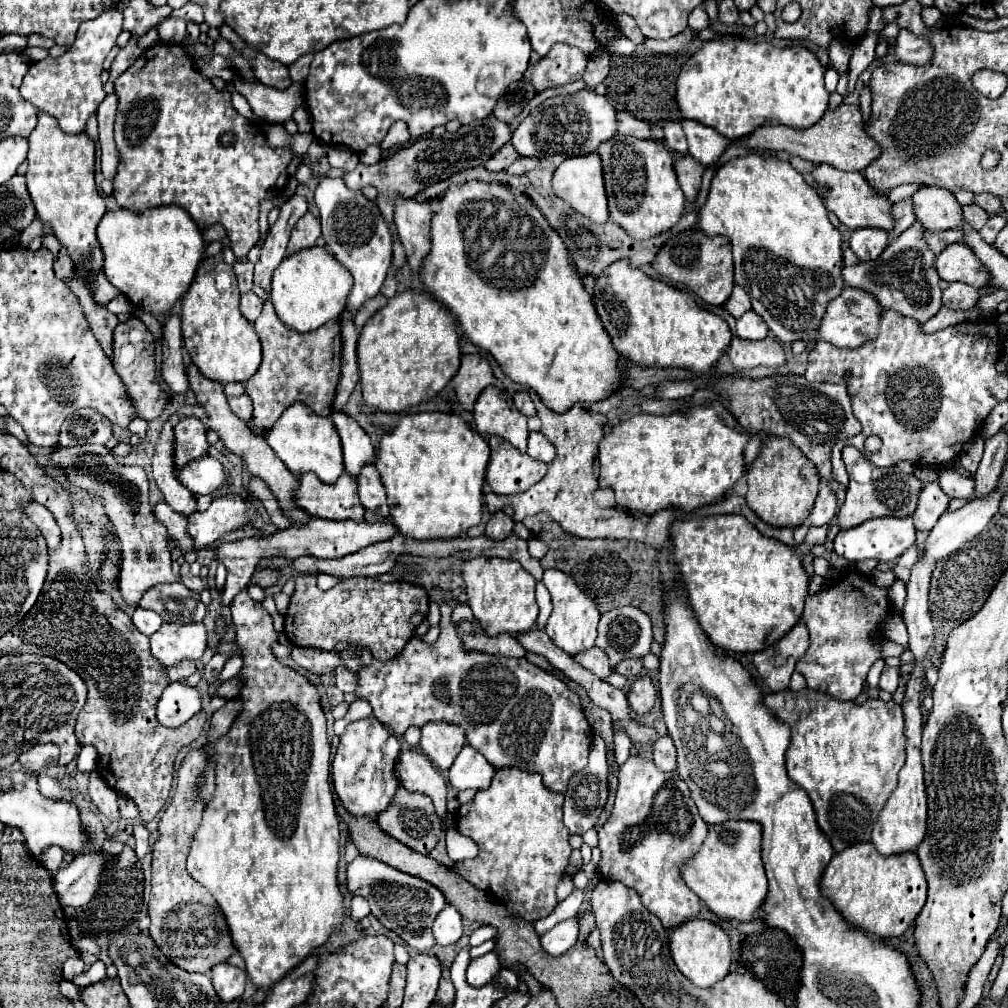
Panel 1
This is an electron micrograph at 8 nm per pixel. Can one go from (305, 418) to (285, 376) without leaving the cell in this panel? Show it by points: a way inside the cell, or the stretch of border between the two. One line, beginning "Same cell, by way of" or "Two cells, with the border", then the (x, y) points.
Two cells, with the border (265, 433), (275, 426), (275, 423), (285, 412), (285, 409), (288, 409), (296, 402), (308, 405), (321, 417), (330, 417)

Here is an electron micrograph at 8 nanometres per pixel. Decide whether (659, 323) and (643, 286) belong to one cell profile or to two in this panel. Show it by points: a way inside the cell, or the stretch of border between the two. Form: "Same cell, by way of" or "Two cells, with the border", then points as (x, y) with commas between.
Same cell, by way of (650, 303)

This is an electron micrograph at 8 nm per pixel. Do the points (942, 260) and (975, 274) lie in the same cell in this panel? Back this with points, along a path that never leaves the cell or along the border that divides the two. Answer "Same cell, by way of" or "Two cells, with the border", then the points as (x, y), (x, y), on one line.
Same cell, by way of (955, 261)

